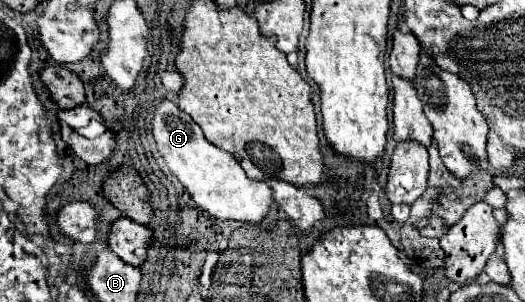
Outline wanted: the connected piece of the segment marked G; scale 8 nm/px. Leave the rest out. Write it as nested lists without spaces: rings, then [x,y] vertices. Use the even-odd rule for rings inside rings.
[[[164,100],[156,106],[152,132],[170,172],[186,186],[198,208],[220,220],[240,220],[252,224],[260,224],[270,214],[274,204],[272,188],[266,182],[248,178],[236,158],[210,144],[200,126],[174,102]]]

